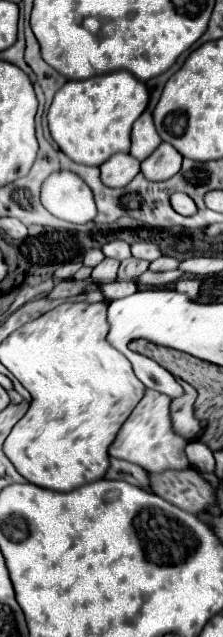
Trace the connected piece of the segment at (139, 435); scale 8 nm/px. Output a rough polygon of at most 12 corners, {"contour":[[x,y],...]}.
{"contour":[[146,389],[110,457],[150,473],[190,467],[168,395]]}

